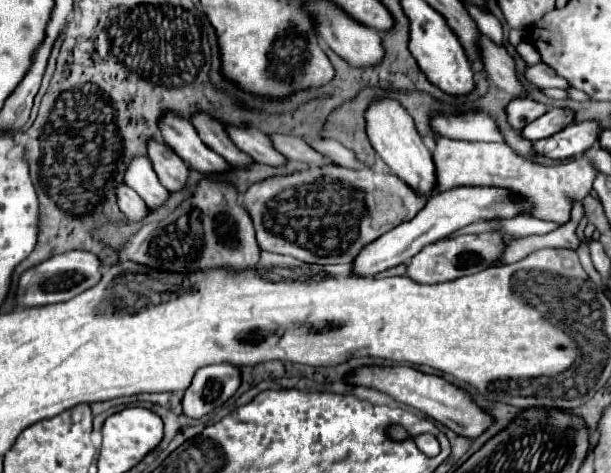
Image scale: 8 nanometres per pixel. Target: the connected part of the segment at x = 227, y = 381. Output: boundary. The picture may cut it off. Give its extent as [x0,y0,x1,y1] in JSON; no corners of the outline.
[183,364,241,418]

